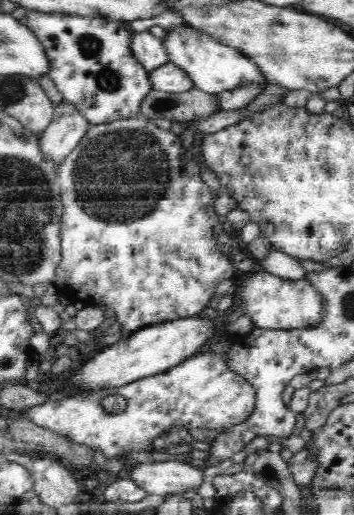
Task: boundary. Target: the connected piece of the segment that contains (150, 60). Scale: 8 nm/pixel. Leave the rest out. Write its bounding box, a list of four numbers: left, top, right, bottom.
[131,30,170,71]

